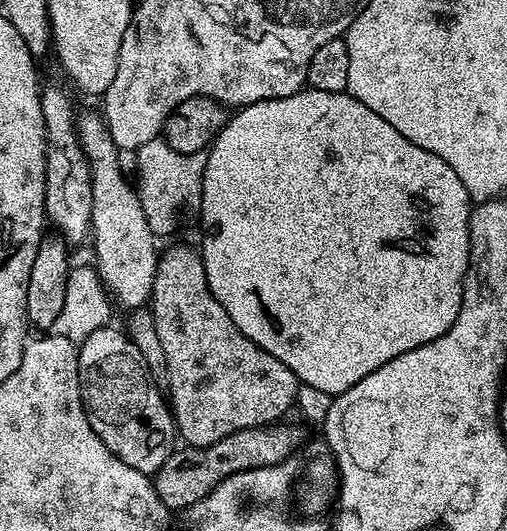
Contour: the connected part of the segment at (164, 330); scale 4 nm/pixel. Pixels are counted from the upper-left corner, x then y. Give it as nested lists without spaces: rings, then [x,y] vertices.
[[[175,244],[166,253],[160,255],[159,265],[155,271],[155,281],[151,287],[151,299],[149,301],[149,311],[151,317],[155,319],[157,326],[157,338],[161,338],[161,347],[165,350],[165,366],[167,367],[166,387],[171,387],[171,396],[169,392],[169,407],[171,415],[175,418],[175,431],[178,439],[184,445],[193,448],[208,448],[213,446],[213,442],[221,442],[221,438],[229,438],[229,434],[237,434],[237,430],[249,430],[250,428],[262,428],[270,426],[276,422],[282,421],[283,416],[290,408],[296,407],[298,398],[299,379],[293,374],[293,370],[289,370],[289,366],[285,366],[285,362],[281,362],[277,358],[273,358],[273,354],[269,354],[265,350],[261,350],[261,346],[257,346],[257,342],[253,342],[249,338],[245,338],[245,334],[241,334],[241,330],[237,330],[237,326],[233,322],[233,318],[229,318],[229,314],[225,314],[225,306],[221,306],[221,302],[217,302],[213,298],[213,294],[209,290],[209,282],[205,278],[205,266],[203,265],[202,255],[198,251],[195,252],[191,248],[186,248],[183,244]]]

